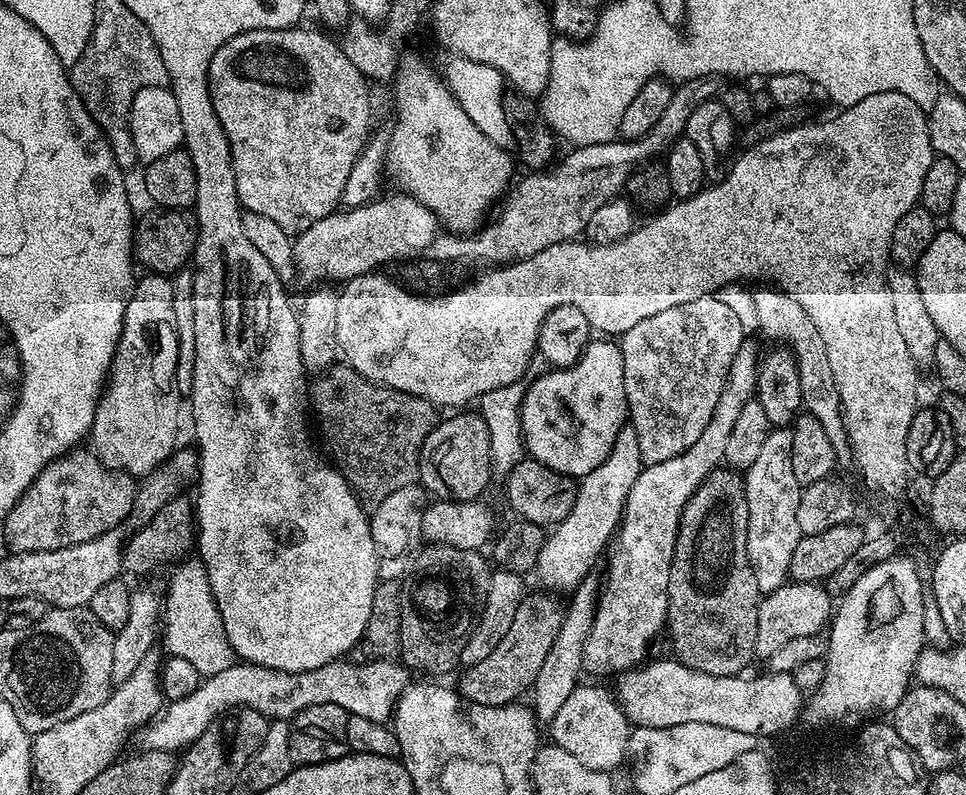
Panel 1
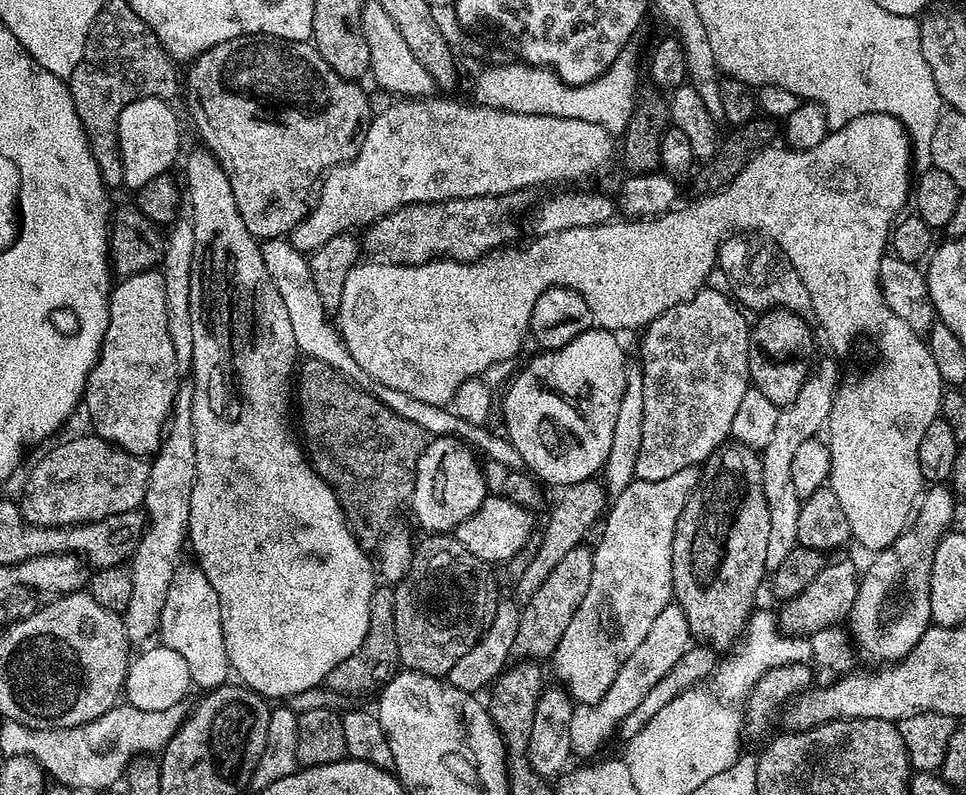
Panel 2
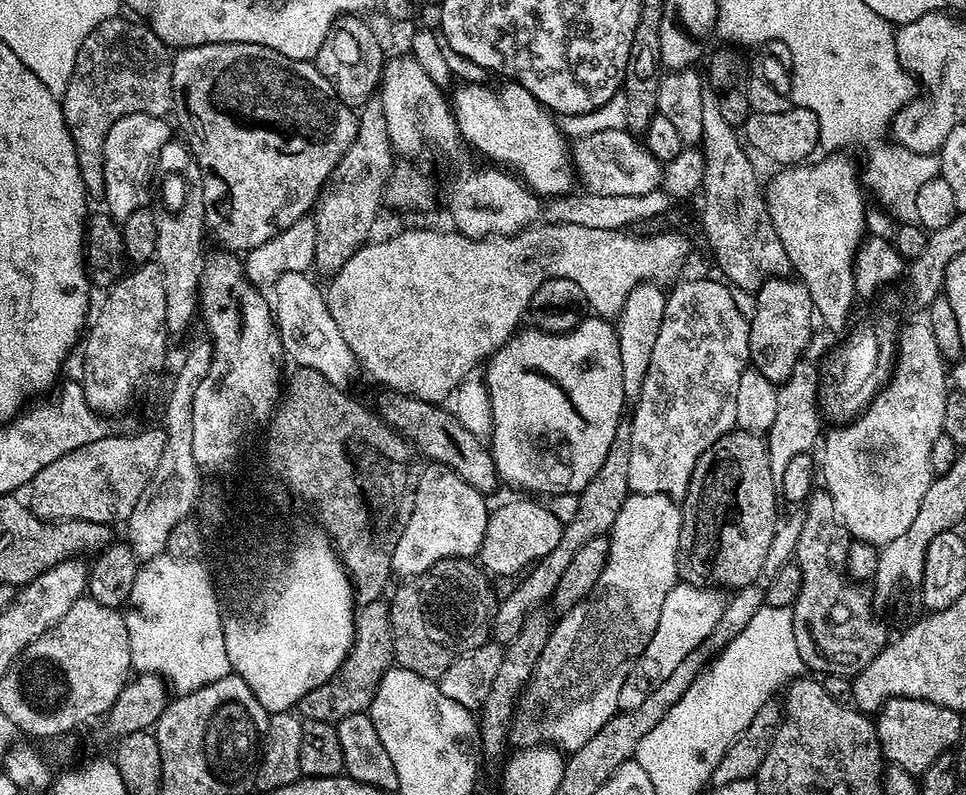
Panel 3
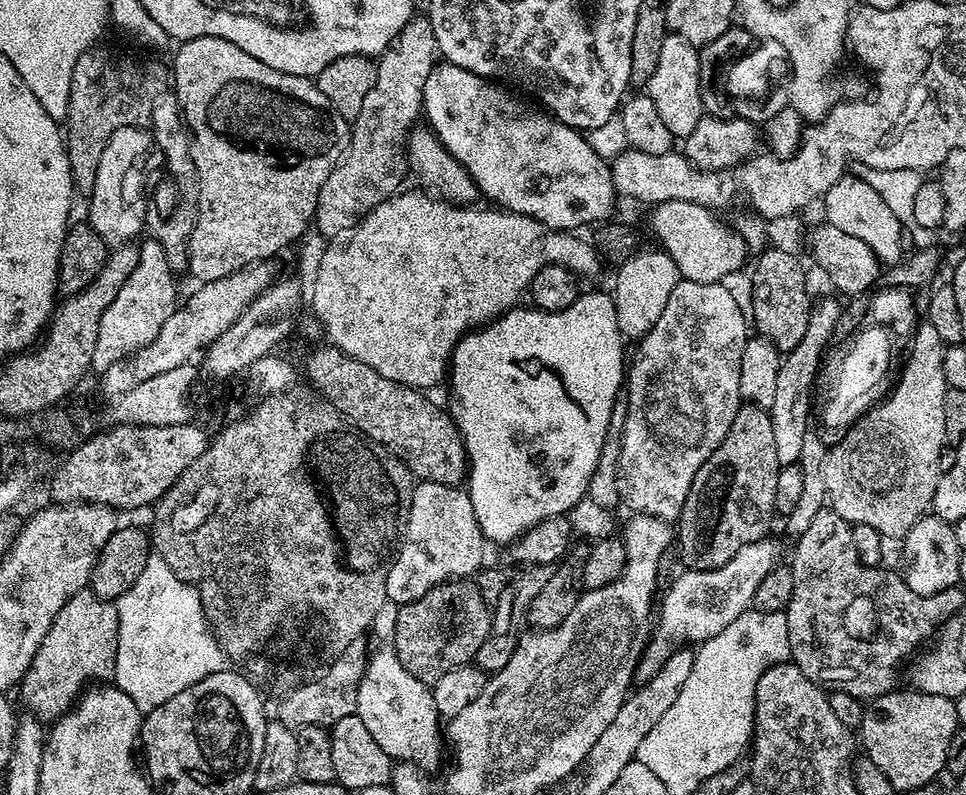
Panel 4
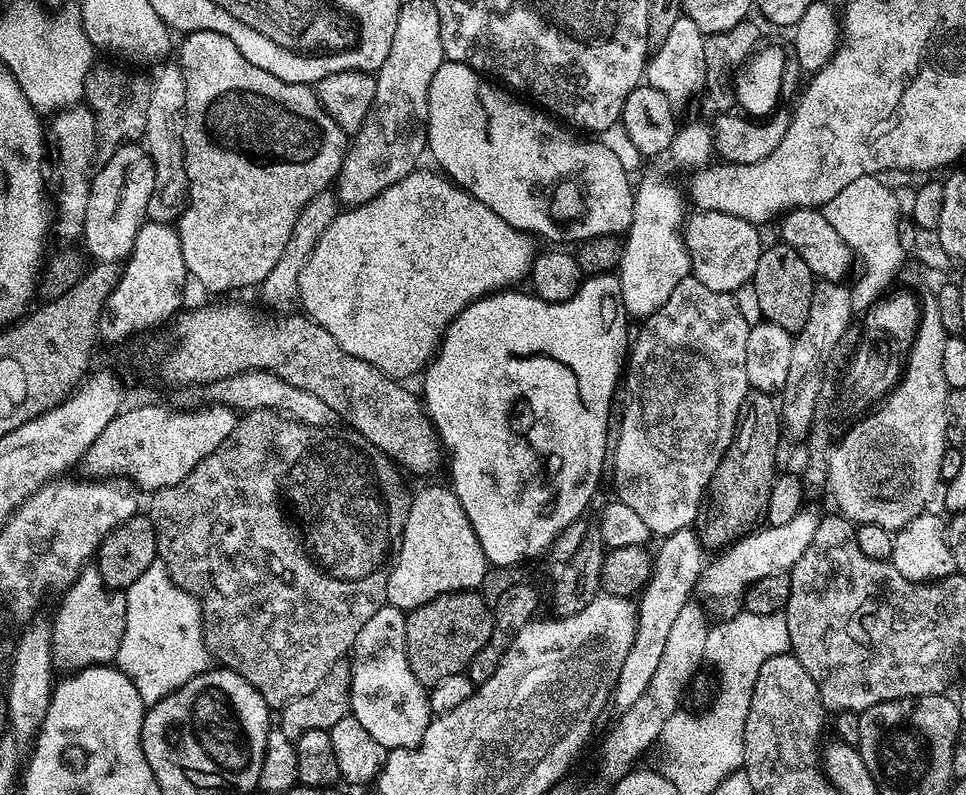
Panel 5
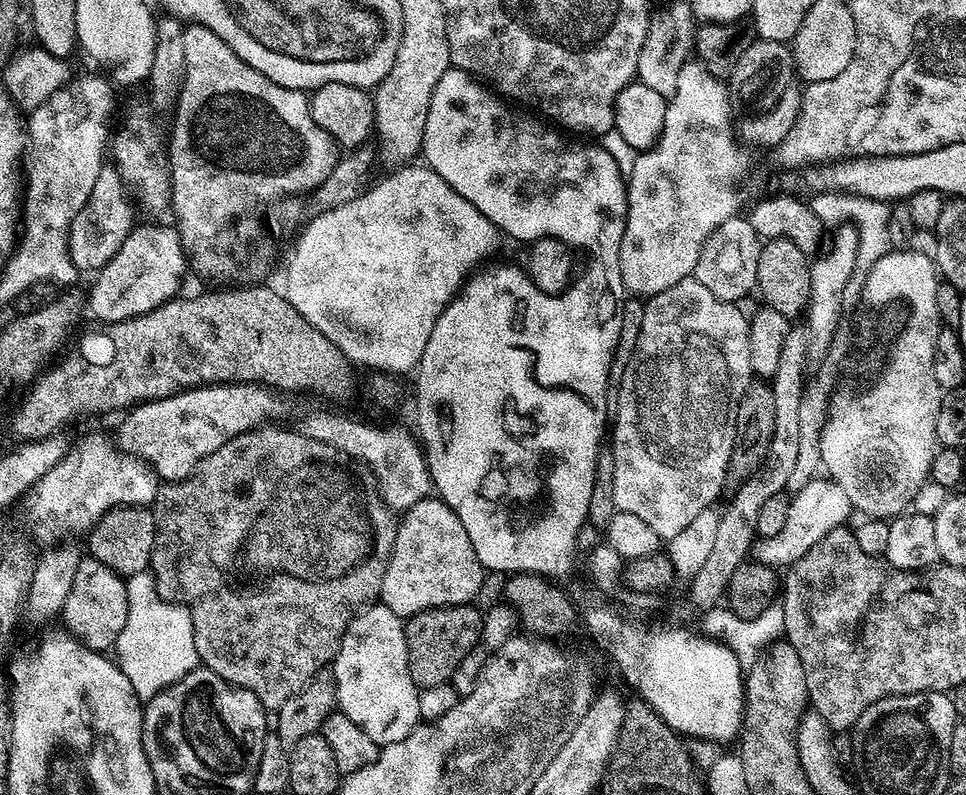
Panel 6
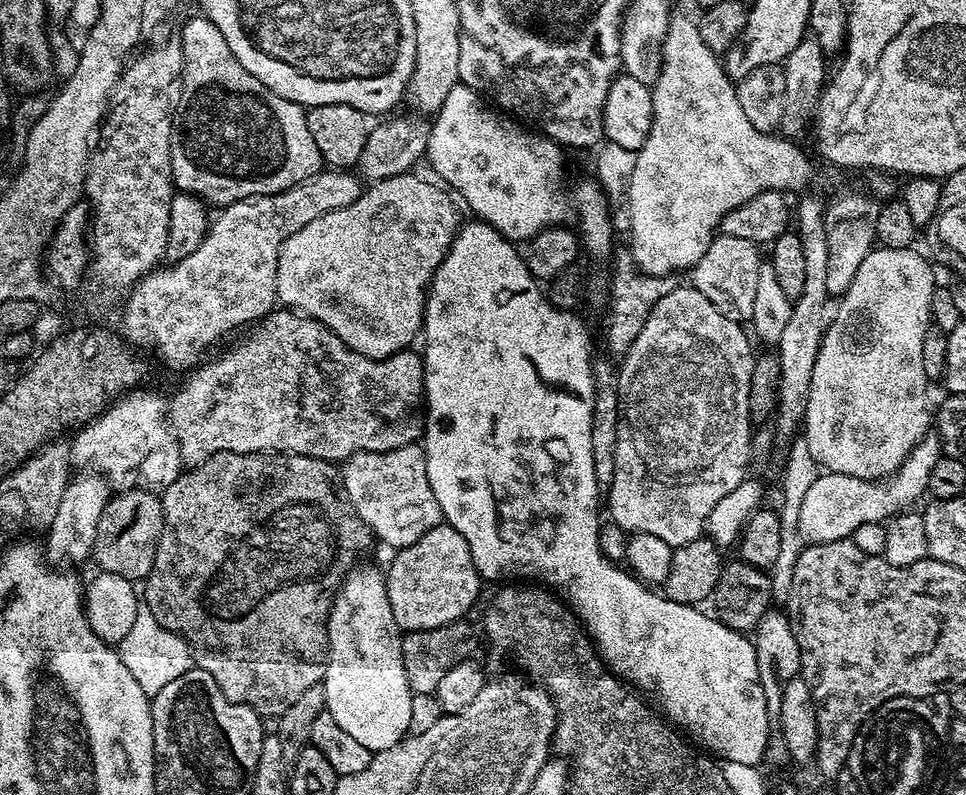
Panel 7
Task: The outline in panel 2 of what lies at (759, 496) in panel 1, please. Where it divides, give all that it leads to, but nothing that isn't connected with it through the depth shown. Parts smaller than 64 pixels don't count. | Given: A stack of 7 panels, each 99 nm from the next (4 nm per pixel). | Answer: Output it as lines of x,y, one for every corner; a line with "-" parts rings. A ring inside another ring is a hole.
830,358
822,359
818,364
818,372
809,373
794,402
780,409
768,444
760,450
763,489
772,514
772,530
777,537
791,537
798,530
798,510
802,497
795,493
794,482
791,481
791,459
794,458
794,451
807,440
813,439
827,423
839,384
837,364

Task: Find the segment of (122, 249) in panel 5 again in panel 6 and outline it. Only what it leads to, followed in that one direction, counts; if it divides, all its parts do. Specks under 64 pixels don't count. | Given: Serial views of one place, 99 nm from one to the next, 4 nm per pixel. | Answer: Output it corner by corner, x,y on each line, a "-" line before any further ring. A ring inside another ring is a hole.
106,166
101,170
94,182
94,190
90,190
90,198
86,198
86,206
78,210
70,226
68,249
77,273
99,272
102,266
106,266
106,262
110,262
110,258
114,258
114,254
118,254
122,242
126,242
132,232
132,210
124,198
124,192
126,193
126,185
115,167

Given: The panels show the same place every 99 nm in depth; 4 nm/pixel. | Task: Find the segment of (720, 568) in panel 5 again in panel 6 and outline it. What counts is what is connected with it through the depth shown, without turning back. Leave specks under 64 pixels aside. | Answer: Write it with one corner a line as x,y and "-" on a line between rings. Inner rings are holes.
822,476
816,477
802,490
793,493
789,504
789,517
786,518
785,529
773,538
759,539
753,545
753,557
761,564
775,568
791,567
794,561
802,558
803,554
815,543
820,542
830,530
843,527
854,510
842,486
838,486
831,478

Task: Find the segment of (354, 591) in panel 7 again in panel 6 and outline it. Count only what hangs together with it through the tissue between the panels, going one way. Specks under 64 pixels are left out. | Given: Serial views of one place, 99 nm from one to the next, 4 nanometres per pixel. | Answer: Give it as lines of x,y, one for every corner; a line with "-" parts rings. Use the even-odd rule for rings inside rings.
369,603
353,615
330,671
336,680
339,711
344,712
350,722
362,726
376,744
402,742
402,738
421,723
418,710
420,689
414,678
410,678
404,620
384,604

